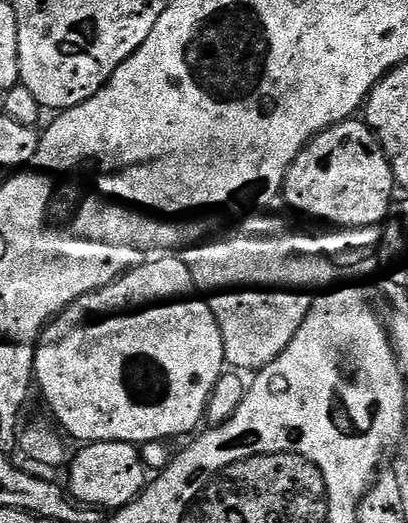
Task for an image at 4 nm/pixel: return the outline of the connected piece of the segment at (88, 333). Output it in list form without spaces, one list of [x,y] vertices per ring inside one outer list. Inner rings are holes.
[[[181,256],[154,257],[110,286],[75,300],[41,331],[33,361],[36,389],[41,389],[50,412],[57,417],[56,425],[77,444],[142,444],[172,440],[180,434],[192,435],[201,418],[203,422],[206,417],[211,392],[225,370],[223,332],[219,332],[219,324],[215,324],[205,299],[198,295]]]

